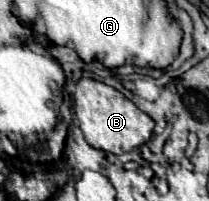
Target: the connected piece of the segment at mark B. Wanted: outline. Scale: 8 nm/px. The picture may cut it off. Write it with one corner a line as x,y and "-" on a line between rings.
95,79
77,81
75,93
73,93
73,111
75,111
75,117
79,119
79,127
87,143
95,149
115,153
115,155
133,151
135,147
141,147
143,143
147,143
155,127
153,119
149,119
149,115
139,111
123,93

